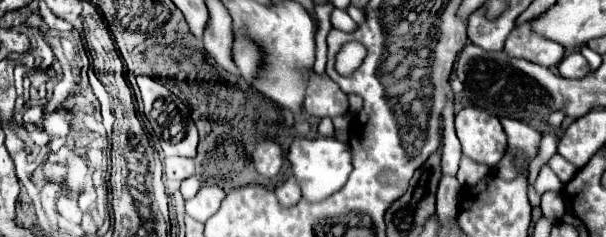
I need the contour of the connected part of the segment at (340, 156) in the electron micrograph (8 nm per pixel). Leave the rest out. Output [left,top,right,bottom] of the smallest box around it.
[288,136,352,202]

